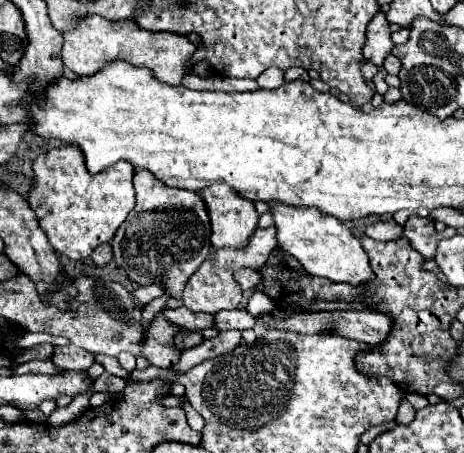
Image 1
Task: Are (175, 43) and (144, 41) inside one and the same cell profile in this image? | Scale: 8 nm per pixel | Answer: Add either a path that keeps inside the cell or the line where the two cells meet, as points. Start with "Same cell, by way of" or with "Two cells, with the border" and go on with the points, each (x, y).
Same cell, by way of (160, 43)

